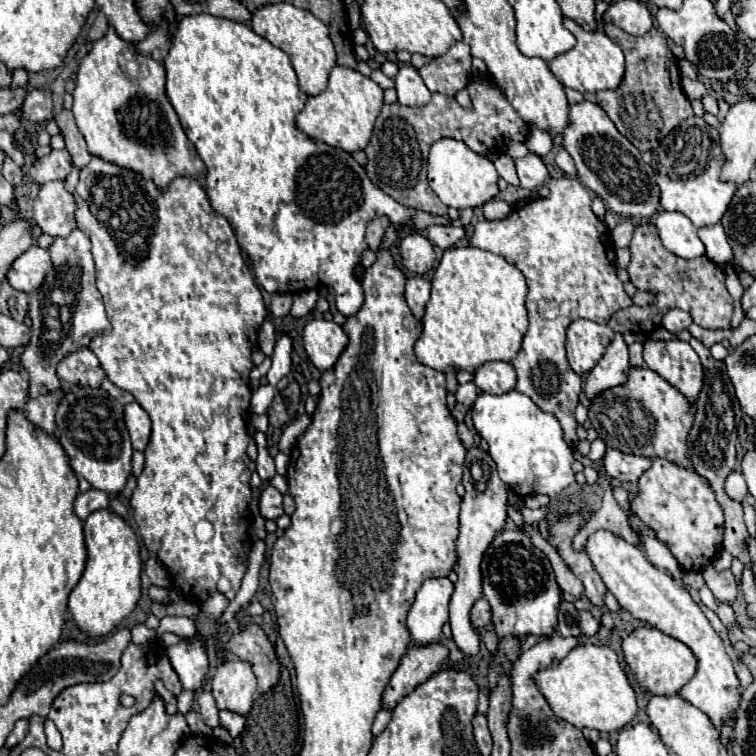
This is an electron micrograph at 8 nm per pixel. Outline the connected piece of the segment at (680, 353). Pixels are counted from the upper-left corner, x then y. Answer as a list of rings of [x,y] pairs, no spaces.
[[[678,339],[648,341],[644,343],[644,361],[648,369],[676,387],[688,403],[696,403],[704,385],[704,373],[700,357],[690,343]]]

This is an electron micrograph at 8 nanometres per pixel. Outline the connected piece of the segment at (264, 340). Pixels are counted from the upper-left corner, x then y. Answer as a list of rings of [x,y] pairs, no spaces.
[[[266,319],[258,333],[258,347],[270,357],[274,351],[274,343],[276,343],[276,331],[274,331],[274,325]]]

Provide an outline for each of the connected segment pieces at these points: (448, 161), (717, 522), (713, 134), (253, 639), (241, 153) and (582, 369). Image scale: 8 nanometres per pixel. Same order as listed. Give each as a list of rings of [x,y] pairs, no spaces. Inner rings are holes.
[[[440,139],[432,145],[428,157],[428,181],[440,201],[458,211],[466,207],[480,207],[498,195],[498,173],[494,163],[456,139]]]
[[[656,457],[650,471],[640,477],[638,487],[640,493],[632,499],[632,511],[642,523],[658,533],[658,539],[668,545],[682,569],[700,571],[712,563],[722,545],[724,515],[714,499],[714,491],[710,491],[704,479],[668,459]]]
[[[688,117],[674,127],[654,149],[652,167],[662,189],[660,205],[666,211],[682,211],[696,227],[710,227],[720,223],[734,193],[736,183],[720,181],[724,155],[720,149],[720,131],[710,127],[702,117]]]
[[[248,625],[238,635],[232,635],[232,639],[226,643],[226,649],[236,655],[240,661],[248,661],[256,679],[258,679],[258,691],[268,691],[274,687],[280,679],[280,663],[274,653],[274,647],[270,645],[266,633],[258,625]]]
[[[210,13],[182,17],[182,21],[178,23],[178,29],[174,33],[170,53],[164,59],[164,67],[166,67],[166,93],[168,93],[168,99],[172,101],[188,139],[194,143],[200,159],[206,165],[204,189],[206,189],[206,195],[210,199],[210,205],[214,207],[216,213],[224,215],[228,219],[228,223],[232,225],[232,229],[236,233],[236,239],[238,239],[238,245],[246,251],[246,255],[250,259],[256,283],[262,289],[266,289],[268,293],[290,293],[292,295],[292,293],[298,293],[298,291],[304,291],[304,289],[316,289],[318,285],[324,285],[324,287],[334,291],[336,309],[344,317],[356,315],[360,311],[362,303],[364,303],[364,293],[362,293],[360,283],[354,277],[354,267],[360,263],[362,251],[368,249],[368,245],[364,241],[364,231],[366,231],[368,221],[372,221],[374,217],[380,217],[380,215],[388,215],[394,225],[402,225],[408,219],[412,219],[416,231],[422,231],[422,229],[426,229],[426,227],[430,227],[434,223],[436,225],[446,225],[450,221],[448,217],[436,217],[436,215],[426,213],[426,211],[414,211],[414,209],[402,207],[398,201],[394,201],[390,195],[386,195],[382,189],[378,189],[378,187],[374,187],[370,183],[364,167],[360,167],[350,153],[346,153],[342,149],[336,149],[336,147],[330,147],[330,145],[326,145],[322,141],[314,141],[306,133],[298,131],[296,125],[294,125],[294,119],[302,111],[308,96],[299,89],[298,79],[296,79],[294,67],[290,63],[290,57],[280,47],[274,47],[264,37],[256,35],[250,25],[236,23],[236,21],[230,21],[230,19],[222,19],[222,17],[214,17]]]
[[[578,319],[568,327],[566,353],[570,367],[584,375],[588,373],[606,353],[606,347],[614,339],[614,329],[588,319]]]

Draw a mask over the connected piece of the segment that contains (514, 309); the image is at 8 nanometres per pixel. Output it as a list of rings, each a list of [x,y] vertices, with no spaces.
[[[452,247],[442,255],[440,265],[434,271],[432,279],[432,295],[426,305],[426,313],[422,319],[422,335],[414,343],[414,355],[422,365],[428,365],[436,371],[470,371],[474,373],[486,361],[506,361],[510,363],[522,345],[522,337],[528,329],[526,317],[526,299],[528,287],[522,271],[510,265],[500,255],[494,255],[476,247]]]

